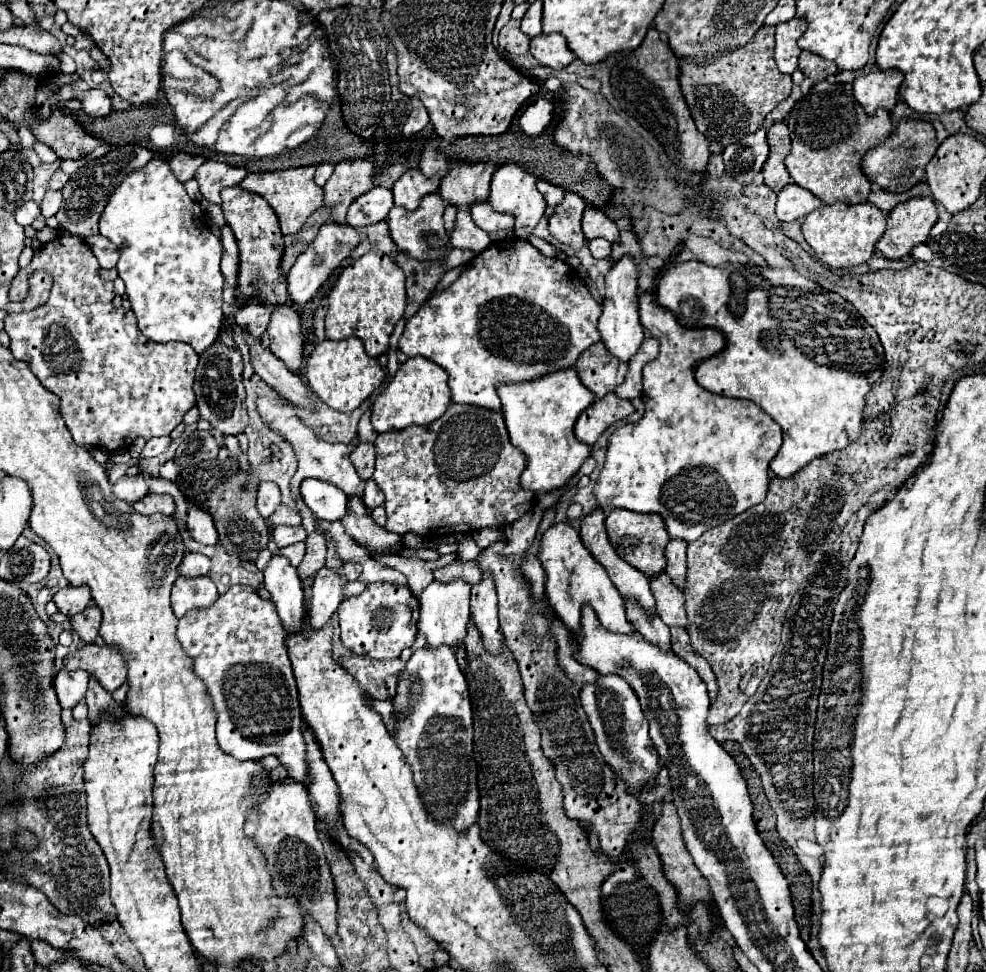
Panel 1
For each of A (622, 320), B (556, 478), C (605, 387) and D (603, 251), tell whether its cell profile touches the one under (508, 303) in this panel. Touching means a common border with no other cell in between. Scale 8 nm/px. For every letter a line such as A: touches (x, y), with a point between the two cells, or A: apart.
A: touches (597, 322)
B: touches (525, 381)
C: touches (586, 350)
D: apart

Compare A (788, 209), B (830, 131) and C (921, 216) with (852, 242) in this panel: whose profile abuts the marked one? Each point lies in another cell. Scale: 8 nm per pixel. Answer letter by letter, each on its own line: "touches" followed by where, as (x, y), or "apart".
A: touches (811, 211)
B: touches (845, 202)
C: touches (882, 234)

